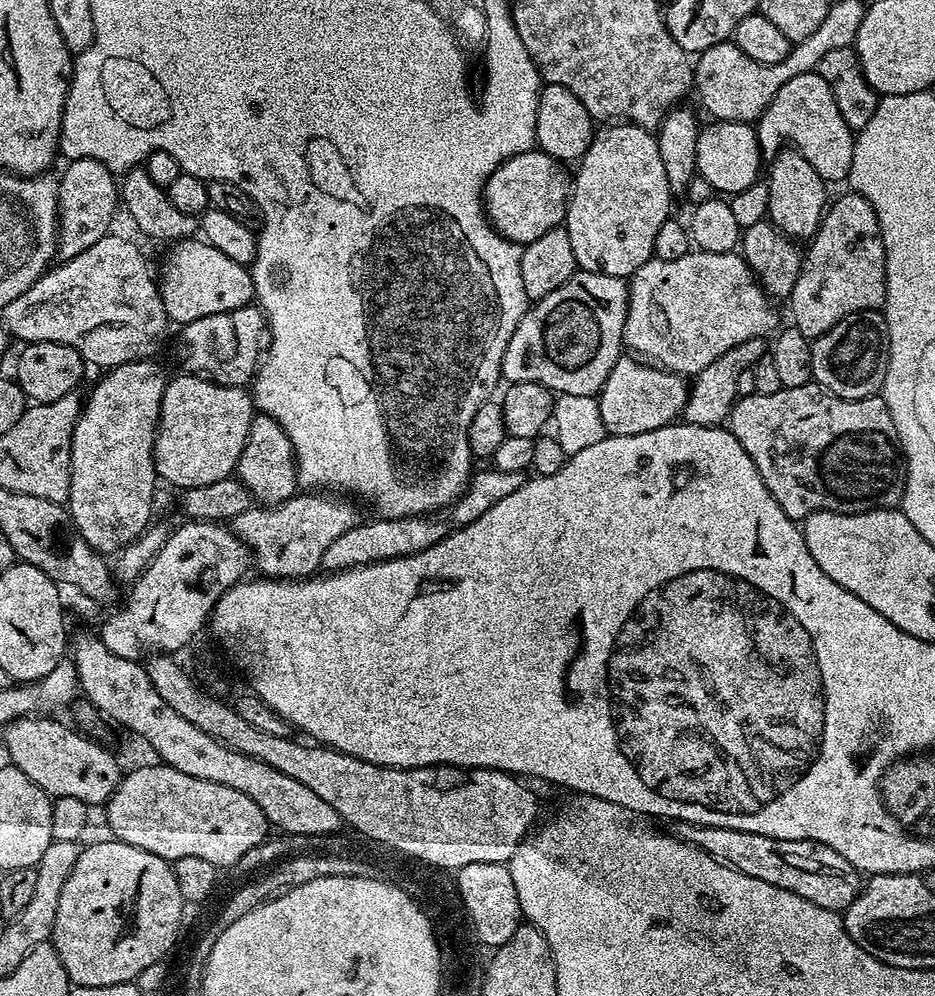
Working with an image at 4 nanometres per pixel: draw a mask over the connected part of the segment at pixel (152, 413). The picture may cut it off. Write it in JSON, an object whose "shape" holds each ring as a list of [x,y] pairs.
{"shape":[[[151,358],[107,369],[102,375],[104,377],[93,386],[92,393],[83,401],[80,417],[72,431],[70,494],[66,509],[82,538],[101,554],[119,553],[125,544],[135,540],[149,527],[153,519],[151,516],[154,516],[158,477],[152,451],[156,441],[156,427],[160,421],[162,394],[169,381],[156,362]]]}

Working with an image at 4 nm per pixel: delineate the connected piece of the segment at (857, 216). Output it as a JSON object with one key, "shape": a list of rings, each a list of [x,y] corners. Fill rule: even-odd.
{"shape":[[[851,190],[845,192],[845,196],[840,196],[837,200],[835,197],[831,201],[820,222],[820,229],[811,237],[807,245],[809,248],[806,248],[800,262],[798,282],[794,282],[794,290],[790,297],[791,327],[809,338],[826,334],[834,326],[838,326],[842,318],[850,314],[883,309],[886,298],[886,250],[882,246],[882,230],[878,226],[878,214],[874,214],[874,206],[866,202],[866,198]]]}

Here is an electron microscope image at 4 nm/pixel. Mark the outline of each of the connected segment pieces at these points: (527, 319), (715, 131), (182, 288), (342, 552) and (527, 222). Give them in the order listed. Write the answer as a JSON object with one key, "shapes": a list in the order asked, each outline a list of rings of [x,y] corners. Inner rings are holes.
{"shapes":[[[[577,270],[570,279],[562,282],[562,286],[558,286],[558,290],[554,290],[554,294],[546,294],[546,298],[535,301],[524,313],[510,338],[510,346],[506,346],[506,354],[502,356],[501,377],[508,384],[538,382],[553,394],[595,397],[622,355],[629,287],[629,281],[623,276]]],[[[718,120],[703,125],[698,134],[698,162],[696,171],[710,186],[720,194],[735,194],[753,187],[761,179],[762,153],[752,124]]],[[[189,238],[187,240],[179,240],[171,245],[172,250],[167,254],[164,264],[162,266],[162,276],[159,275],[158,285],[160,290],[160,296],[163,300],[164,308],[171,323],[178,326],[186,325],[198,318],[204,318],[204,316],[210,316],[212,314],[226,313],[233,309],[238,309],[242,306],[249,305],[255,297],[255,290],[253,288],[253,278],[251,271],[240,263],[234,262],[233,259],[227,258],[226,254],[223,254],[220,250],[216,250],[214,246],[210,246],[202,238]]],[[[408,516],[406,519],[373,519],[374,522],[361,522],[356,527],[346,530],[329,546],[324,555],[323,567],[328,570],[357,568],[363,564],[377,564],[383,560],[393,560],[399,556],[409,556],[415,552],[434,546],[448,535],[449,525],[425,524],[423,517]]],[[[533,150],[523,152],[509,160],[503,160],[490,174],[485,188],[486,214],[493,228],[506,237],[511,244],[525,245],[534,242],[534,238],[542,238],[546,230],[561,227],[564,215],[568,213],[568,198],[570,195],[570,172],[567,172],[561,161],[555,160],[545,152]]]]}

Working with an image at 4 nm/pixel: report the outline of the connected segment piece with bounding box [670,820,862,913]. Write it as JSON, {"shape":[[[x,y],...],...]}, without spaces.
{"shape":[[[685,820],[675,821],[670,828],[671,835],[682,842],[693,844],[706,854],[742,874],[750,874],[750,878],[759,878],[762,882],[770,882],[770,886],[778,886],[782,890],[790,890],[790,894],[798,894],[798,898],[806,898],[806,902],[814,902],[822,910],[843,913],[845,908],[854,902],[862,887],[861,873],[857,872],[838,850],[830,850],[822,842],[813,840],[775,840],[766,834],[754,834],[742,830],[730,830],[722,826],[706,826],[691,824]]]}

